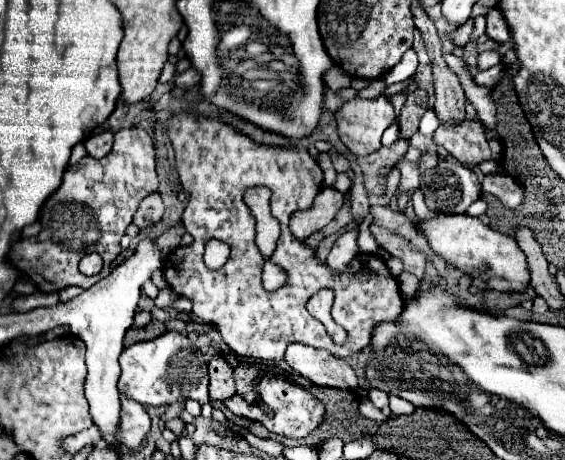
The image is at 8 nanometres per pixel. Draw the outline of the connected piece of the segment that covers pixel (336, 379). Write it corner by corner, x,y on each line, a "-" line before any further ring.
291,343
291,347
287,347
285,363
293,371
297,371
305,379
309,379
321,387
355,391
359,385
355,369
347,361
343,361
323,349

